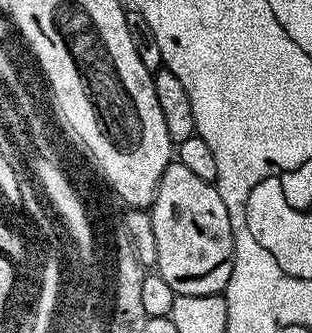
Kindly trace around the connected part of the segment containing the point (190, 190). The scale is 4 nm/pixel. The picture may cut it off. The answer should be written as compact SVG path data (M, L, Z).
M177 162L167 165L161 174L159 185L155 187L155 201L149 209L153 222L153 235L157 237L157 262L155 268L169 286L173 286L176 296L217 296L226 293L227 283L233 274L235 255L235 231L229 222L229 210L221 202L221 194L214 183L197 178L186 166Z

